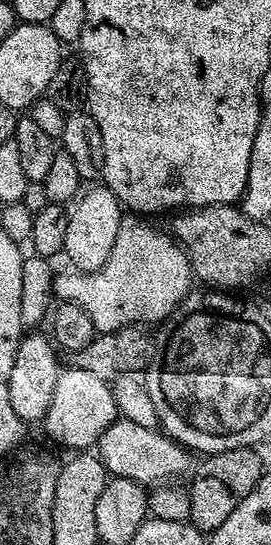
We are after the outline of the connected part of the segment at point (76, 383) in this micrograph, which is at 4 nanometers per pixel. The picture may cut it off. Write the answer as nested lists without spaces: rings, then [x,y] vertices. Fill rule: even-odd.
[[[75,365],[61,370],[58,377],[58,389],[54,389],[54,401],[50,401],[50,409],[42,420],[42,427],[56,443],[72,449],[88,449],[99,444],[102,433],[118,417],[113,395],[113,388],[105,380],[94,377],[94,373],[86,373],[86,369],[78,369]]]

